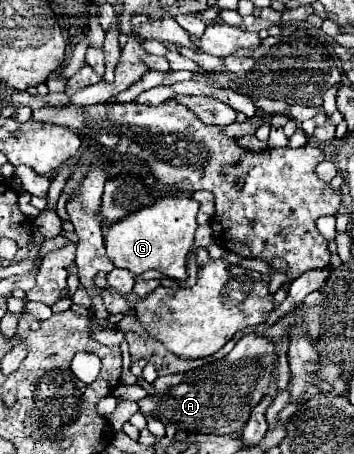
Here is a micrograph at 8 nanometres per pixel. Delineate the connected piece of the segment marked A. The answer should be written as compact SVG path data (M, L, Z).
M246 334L236 342L230 354L210 362L210 366L196 368L194 372L160 376L152 382L154 394L142 398L140 412L162 420L164 426L174 426L184 432L202 434L232 434L242 432L250 410L262 400L272 370L274 370L274 346L260 334Z

